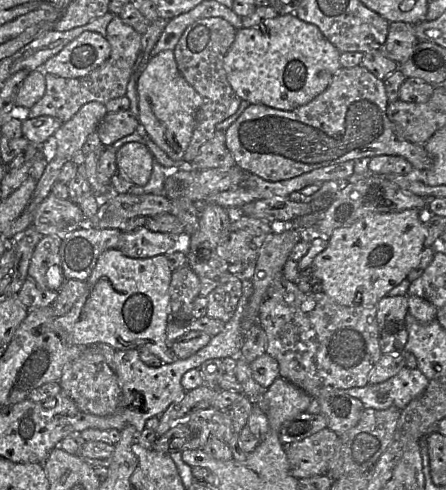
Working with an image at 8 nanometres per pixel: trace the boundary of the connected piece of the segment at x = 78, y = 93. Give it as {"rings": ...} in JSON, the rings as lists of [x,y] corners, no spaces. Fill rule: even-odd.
{"rings":[[[115,16],[107,26],[106,39],[111,46],[110,56],[88,75],[81,78],[63,78],[45,73],[45,94],[29,110],[19,113],[23,115],[21,120],[51,116],[66,123],[88,102],[106,104],[112,99],[125,96],[136,59],[141,51],[142,35],[126,25],[119,16]]]}

